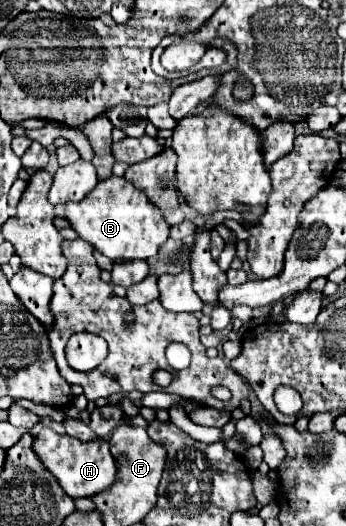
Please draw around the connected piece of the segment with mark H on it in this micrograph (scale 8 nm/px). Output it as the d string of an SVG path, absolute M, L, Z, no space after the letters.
M43 428L35 436L33 450L39 454L45 468L53 472L53 476L59 480L59 484L71 498L93 496L113 486L113 478L117 478L117 462L113 462L109 442L103 438L95 438L93 442L81 442L77 438L69 438L67 434L57 434L51 428Z

